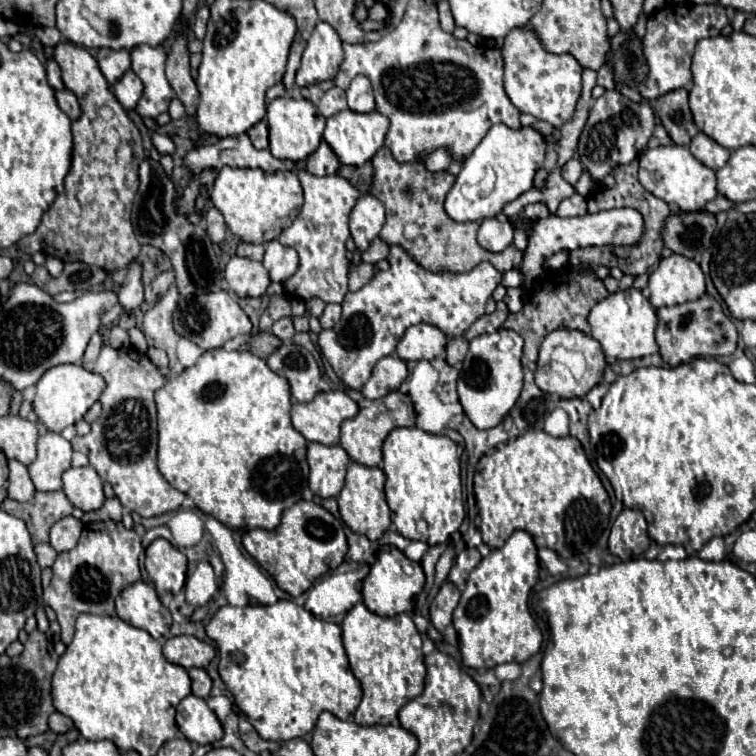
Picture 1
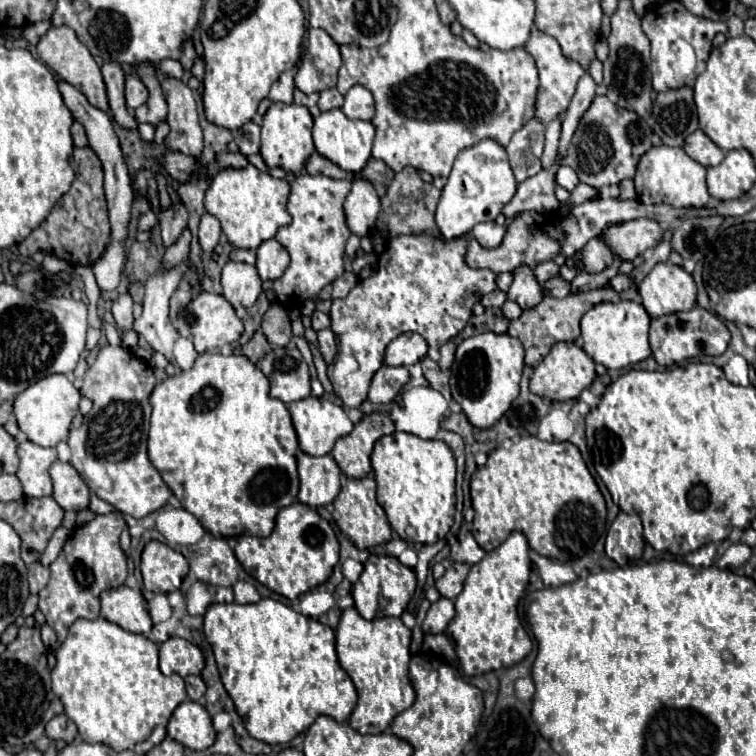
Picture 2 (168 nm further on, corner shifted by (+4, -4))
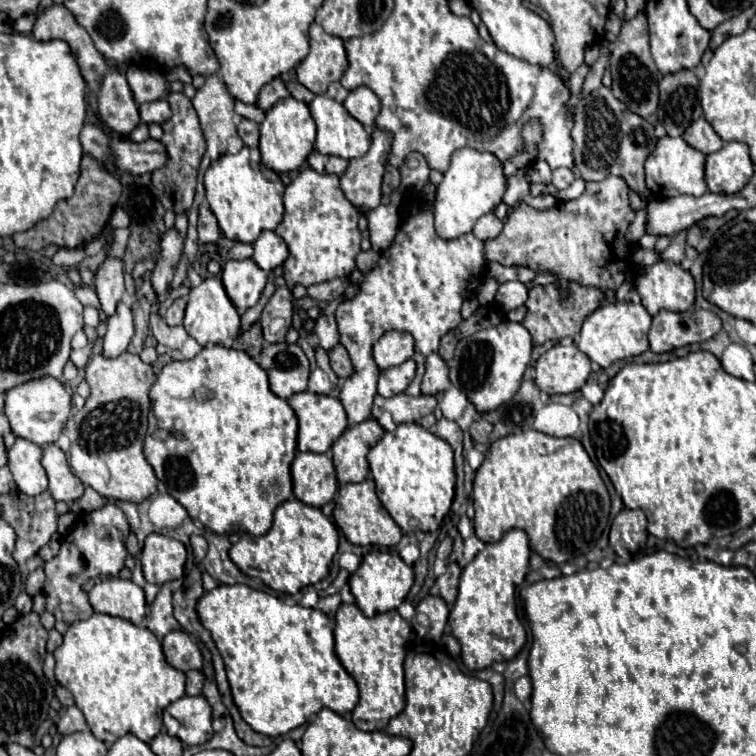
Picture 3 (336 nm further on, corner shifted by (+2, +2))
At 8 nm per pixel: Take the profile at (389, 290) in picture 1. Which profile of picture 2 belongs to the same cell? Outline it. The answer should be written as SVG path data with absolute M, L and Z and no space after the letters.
M427 234L397 236L389 240L385 252L379 254L375 276L359 280L347 298L333 300L331 330L335 332L337 338L337 358L327 366L327 376L335 388L335 394L343 400L345 406L357 408L367 398L371 378L383 366L385 348L391 340L395 340L403 332L417 332L427 340L429 346L441 348L445 342L455 338L455 334L459 334L465 328L465 324L473 316L475 302L481 300L483 294L497 290L497 274L491 270L469 268L463 260L465 250L467 250L467 236L449 242L435 240Z

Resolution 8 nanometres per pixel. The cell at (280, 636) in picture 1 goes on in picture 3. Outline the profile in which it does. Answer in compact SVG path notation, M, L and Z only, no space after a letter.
M221 584L197 600L197 614L201 624L211 632L211 638L223 656L233 700L241 712L241 718L255 732L275 738L305 724L311 716L321 712L323 706L337 714L351 712L357 706L357 684L335 656L333 624L321 610L285 604L283 600L253 590L245 584Z

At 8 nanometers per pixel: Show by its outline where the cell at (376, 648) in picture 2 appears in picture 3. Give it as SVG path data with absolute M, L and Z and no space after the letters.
M355 604L339 606L335 616L335 654L341 660L343 668L355 678L361 692L359 704L353 710L353 724L359 730L383 730L387 722L405 708L403 646L409 634L411 626L397 614L397 610L367 618Z

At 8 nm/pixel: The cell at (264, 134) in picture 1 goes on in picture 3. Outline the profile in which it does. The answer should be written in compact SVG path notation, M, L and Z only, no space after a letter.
M243 118L241 124L237 126L237 130L239 130L239 136L245 142L245 146L249 146L249 148L259 146L259 124L257 122Z

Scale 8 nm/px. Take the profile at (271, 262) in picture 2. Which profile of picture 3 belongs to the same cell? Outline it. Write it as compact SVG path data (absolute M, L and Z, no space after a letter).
M261 232L261 236L253 242L253 248L255 248L253 260L265 272L275 270L289 256L287 244L275 232Z

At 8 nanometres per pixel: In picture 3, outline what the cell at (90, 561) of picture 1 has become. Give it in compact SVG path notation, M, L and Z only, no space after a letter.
M105 504L103 508L77 518L71 532L61 540L59 554L53 560L45 562L45 576L47 576L45 598L47 598L47 610L57 618L55 630L63 634L73 622L85 620L93 614L93 608L81 586L83 582L95 576L119 574L127 556L125 540L129 532L131 530L129 530L127 518L115 504Z

